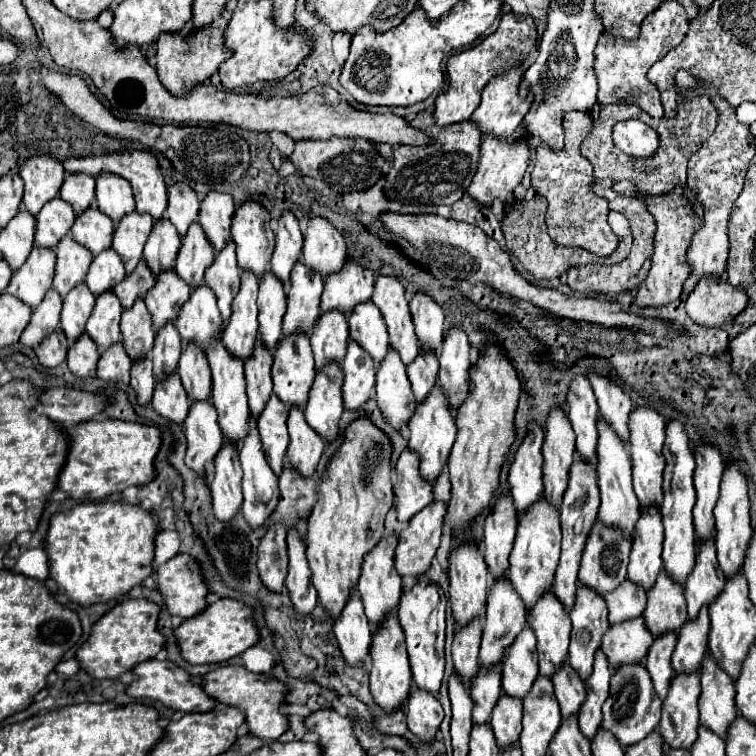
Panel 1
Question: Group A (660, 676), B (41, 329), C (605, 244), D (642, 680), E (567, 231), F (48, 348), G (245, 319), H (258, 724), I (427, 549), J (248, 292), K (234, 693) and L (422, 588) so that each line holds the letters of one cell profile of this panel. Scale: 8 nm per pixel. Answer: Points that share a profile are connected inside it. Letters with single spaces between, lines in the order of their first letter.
A
B
C E
D
F
G J
H K
I
L

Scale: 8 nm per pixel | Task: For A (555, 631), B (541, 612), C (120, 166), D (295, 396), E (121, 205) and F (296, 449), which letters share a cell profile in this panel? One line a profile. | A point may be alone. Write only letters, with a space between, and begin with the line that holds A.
A B
C
D
E
F

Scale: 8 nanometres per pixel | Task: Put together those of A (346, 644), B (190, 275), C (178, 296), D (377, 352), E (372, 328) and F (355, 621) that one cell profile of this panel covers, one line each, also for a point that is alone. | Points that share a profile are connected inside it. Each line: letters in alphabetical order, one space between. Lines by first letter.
A F
B
C
D E

